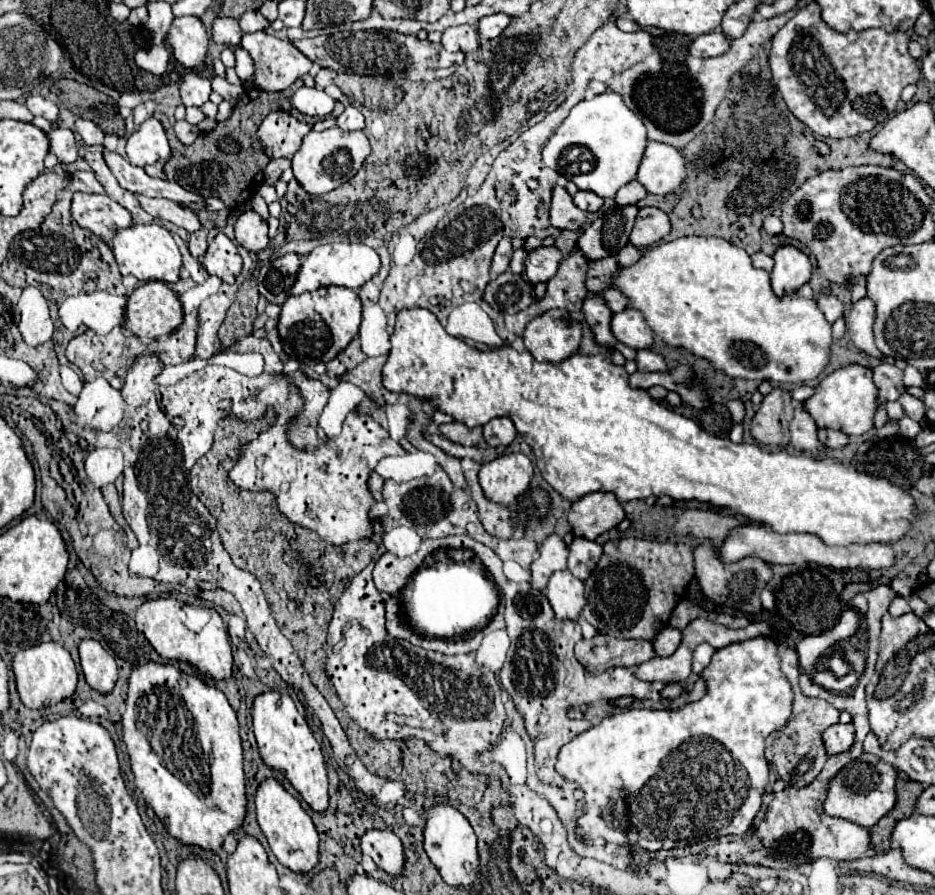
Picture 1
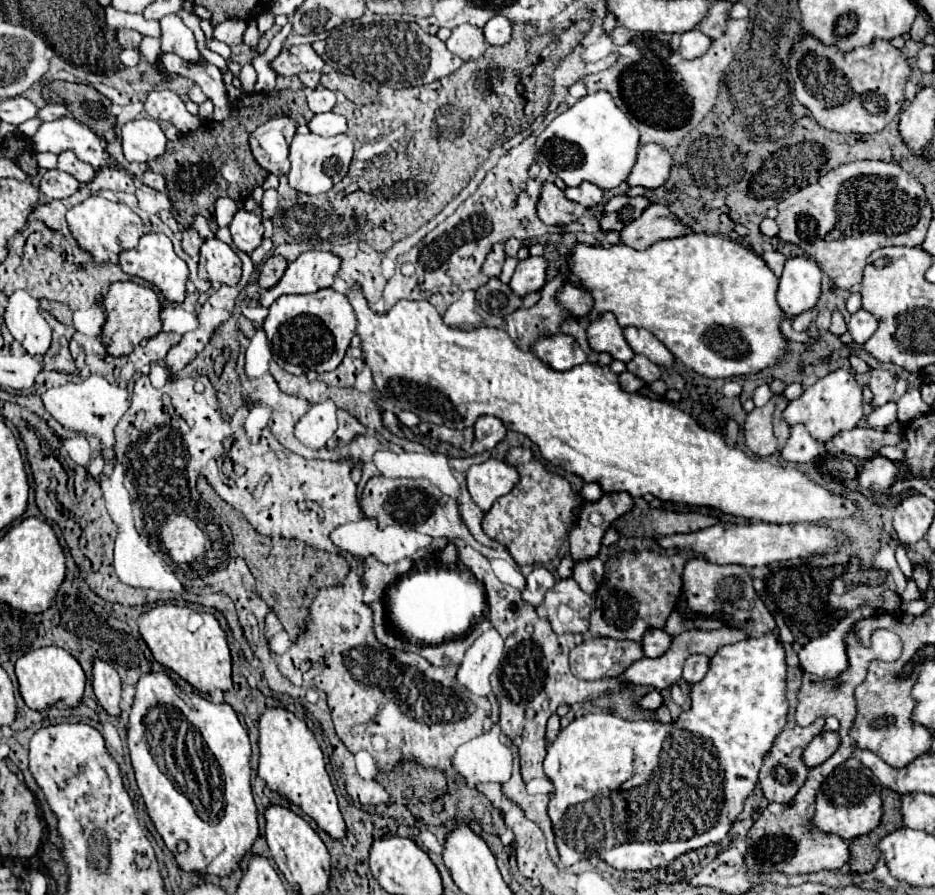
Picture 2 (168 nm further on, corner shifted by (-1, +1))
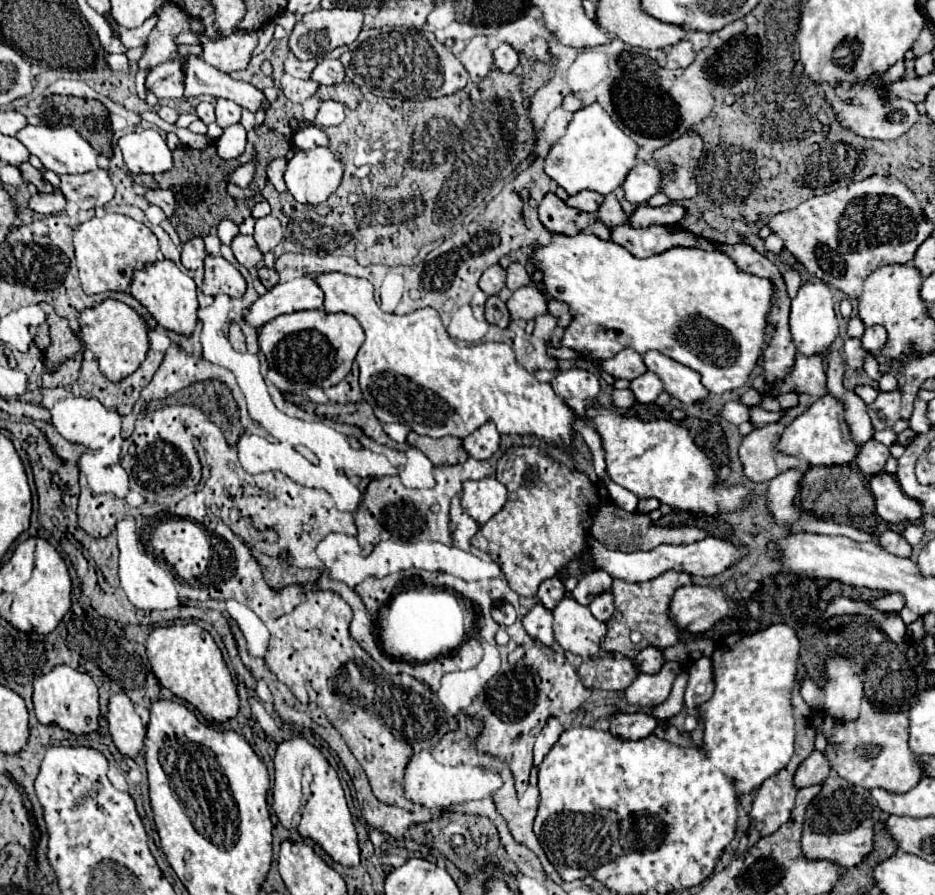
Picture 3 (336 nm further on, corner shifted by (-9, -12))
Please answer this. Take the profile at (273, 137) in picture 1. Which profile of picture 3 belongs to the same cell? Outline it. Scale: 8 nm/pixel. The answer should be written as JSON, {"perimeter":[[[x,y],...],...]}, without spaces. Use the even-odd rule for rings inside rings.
{"perimeter":[[[285,157],[273,159],[267,167],[267,177],[269,177],[269,181],[273,183],[273,187],[277,191],[287,191],[287,185],[285,185],[285,179],[283,179],[285,169],[287,169],[287,159]]]}

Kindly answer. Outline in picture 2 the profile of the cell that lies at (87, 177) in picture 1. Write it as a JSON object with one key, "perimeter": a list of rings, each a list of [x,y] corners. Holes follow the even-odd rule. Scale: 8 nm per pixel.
{"perimeter":[[[47,170],[39,180],[39,192],[45,200],[67,198],[79,190],[79,182],[71,178],[71,174],[63,174],[61,170]]]}

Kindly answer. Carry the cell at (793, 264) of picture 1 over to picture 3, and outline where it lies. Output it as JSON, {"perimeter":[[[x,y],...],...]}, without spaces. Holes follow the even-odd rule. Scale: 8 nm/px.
{"perimeter":[[[803,283],[799,287],[799,293],[795,299],[791,299],[791,315],[789,315],[789,329],[793,335],[793,343],[799,353],[813,355],[823,353],[831,347],[833,339],[837,337],[837,319],[833,311],[833,299],[831,291],[825,283]]]}

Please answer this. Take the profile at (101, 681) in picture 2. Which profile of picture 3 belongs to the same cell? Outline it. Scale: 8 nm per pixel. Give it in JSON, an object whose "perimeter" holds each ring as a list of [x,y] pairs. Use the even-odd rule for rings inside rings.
{"perimeter":[[[115,693],[109,697],[109,733],[117,745],[117,749],[127,757],[137,757],[143,739],[145,739],[145,727],[139,719],[139,715],[133,709],[133,703],[123,693]]]}

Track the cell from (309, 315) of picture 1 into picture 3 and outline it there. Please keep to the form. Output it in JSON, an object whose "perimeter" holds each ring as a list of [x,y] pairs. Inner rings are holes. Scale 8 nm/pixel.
{"perimeter":[[[323,309],[279,315],[259,331],[259,347],[265,353],[269,367],[301,389],[329,389],[337,385],[351,371],[363,339],[363,327],[359,327],[359,321],[353,315],[327,313]]]}

